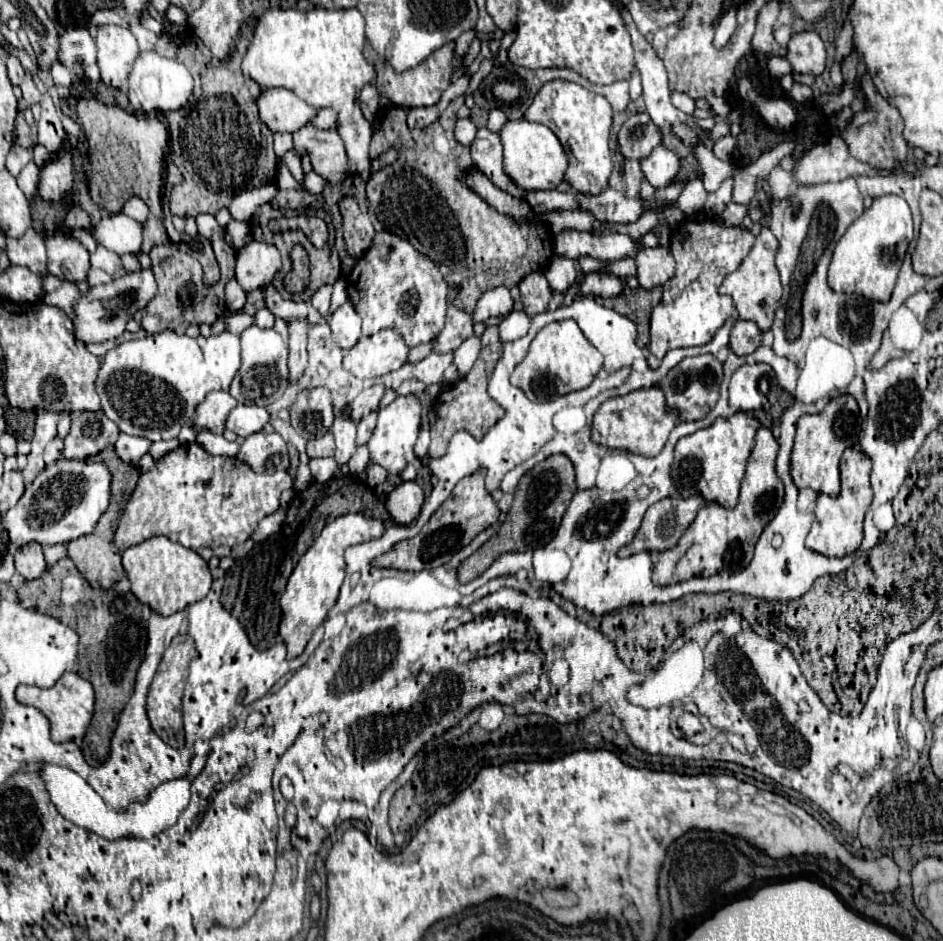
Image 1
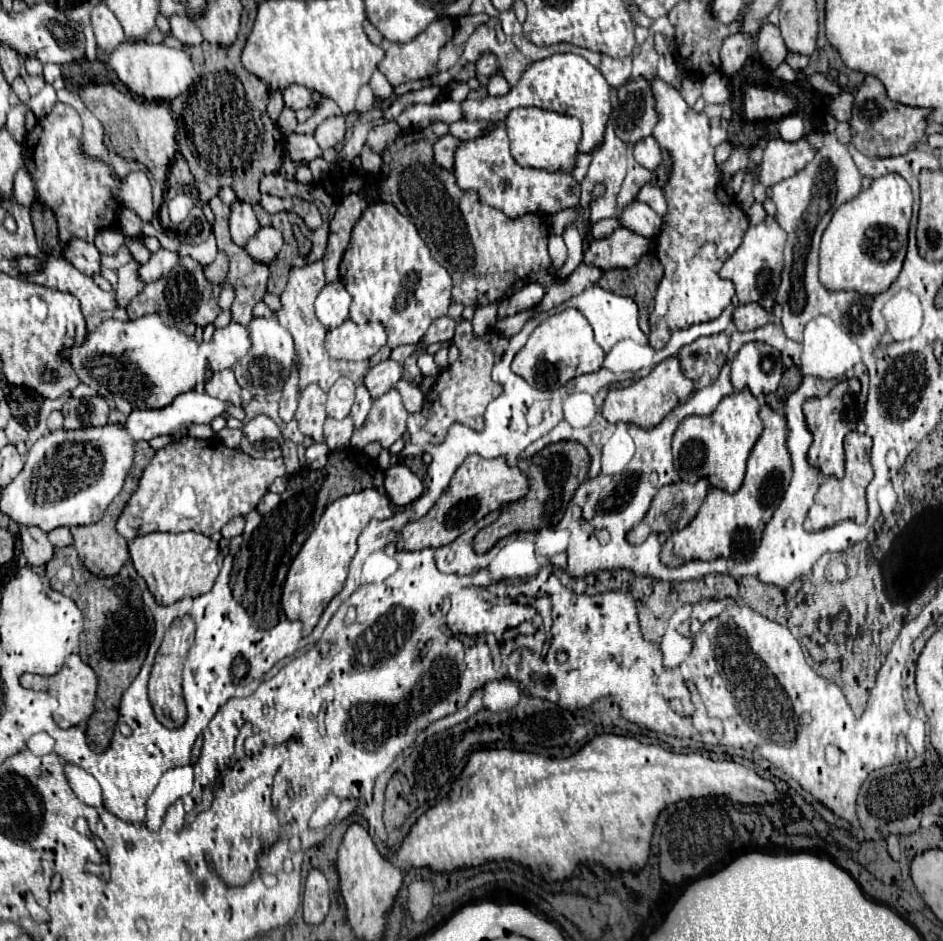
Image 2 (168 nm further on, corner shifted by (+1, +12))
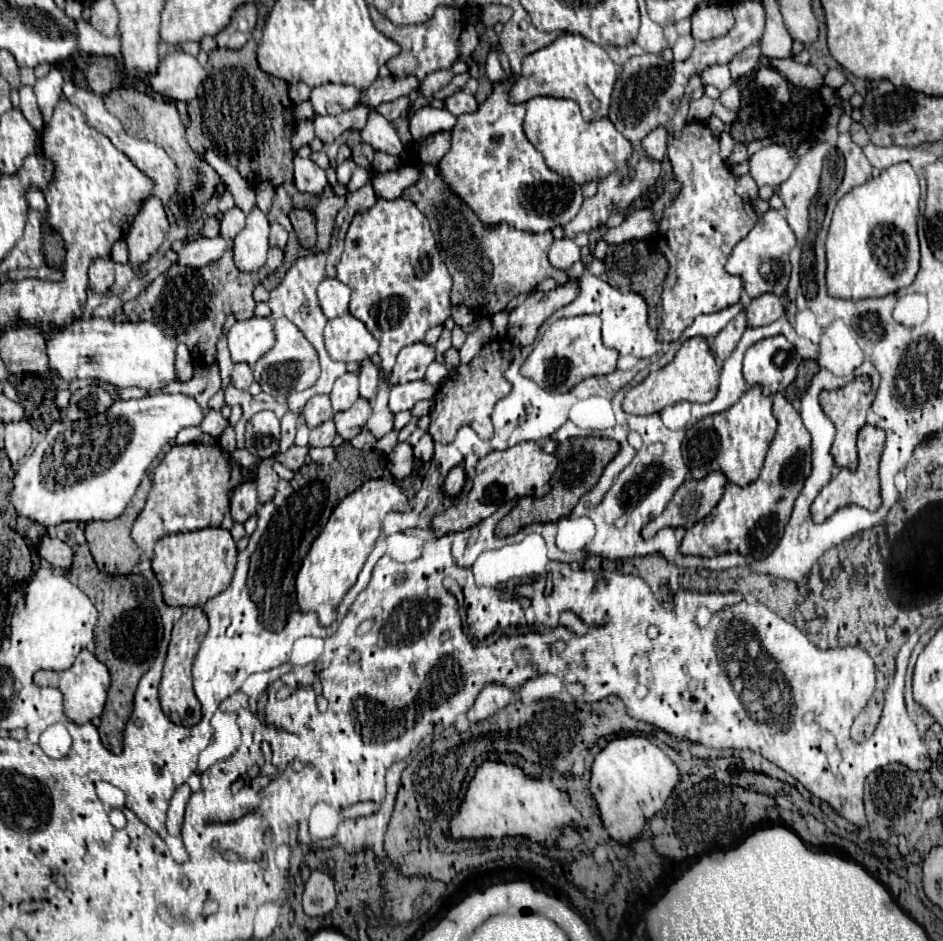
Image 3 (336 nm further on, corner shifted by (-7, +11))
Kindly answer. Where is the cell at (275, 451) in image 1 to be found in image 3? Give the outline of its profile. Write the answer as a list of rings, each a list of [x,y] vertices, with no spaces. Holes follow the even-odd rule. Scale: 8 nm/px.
[[[262,410],[246,422],[246,450],[258,458],[268,458],[276,454],[280,440],[280,420],[274,412]]]

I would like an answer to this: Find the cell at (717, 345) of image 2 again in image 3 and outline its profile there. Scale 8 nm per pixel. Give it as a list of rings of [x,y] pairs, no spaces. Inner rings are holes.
[[[742,310],[736,318],[732,318],[732,320],[728,322],[728,326],[726,326],[724,330],[720,330],[720,334],[718,334],[718,336],[712,340],[712,344],[710,344],[710,348],[716,352],[718,358],[724,360],[724,358],[728,358],[728,356],[732,354],[732,350],[736,348],[736,344],[738,344],[740,338],[742,338],[746,326],[748,326],[748,322],[746,322],[746,312]]]

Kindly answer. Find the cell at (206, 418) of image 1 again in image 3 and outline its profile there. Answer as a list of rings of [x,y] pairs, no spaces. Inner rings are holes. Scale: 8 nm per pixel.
[[[236,364],[234,366],[234,372],[232,372],[232,384],[240,390],[248,390],[250,384],[254,382],[254,376],[252,376],[252,368],[248,364]]]

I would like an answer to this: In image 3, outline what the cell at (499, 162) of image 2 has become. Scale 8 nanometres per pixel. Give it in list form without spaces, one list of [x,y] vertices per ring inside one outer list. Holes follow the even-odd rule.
[[[502,50],[500,64],[508,78],[494,82],[492,94],[480,102],[476,112],[466,112],[456,118],[456,126],[450,132],[450,150],[438,162],[438,170],[448,188],[472,208],[484,226],[504,222],[524,232],[546,232],[554,226],[566,226],[582,206],[582,188],[574,180],[550,170],[542,154],[528,142],[522,130],[526,106],[512,104],[508,96],[518,76],[510,70]]]

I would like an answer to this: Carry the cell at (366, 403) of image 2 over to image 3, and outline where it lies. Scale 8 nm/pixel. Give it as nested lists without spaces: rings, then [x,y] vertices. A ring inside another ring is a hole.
[[[368,358],[360,362],[360,372],[358,372],[358,380],[360,380],[360,396],[366,400],[374,400],[376,398],[376,390],[378,390],[378,380],[380,378],[380,370],[378,366]]]

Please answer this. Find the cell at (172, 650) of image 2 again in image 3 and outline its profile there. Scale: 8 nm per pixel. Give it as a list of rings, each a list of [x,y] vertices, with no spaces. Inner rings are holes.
[[[200,606],[184,608],[182,618],[178,620],[178,624],[172,630],[172,640],[168,646],[168,656],[166,656],[166,664],[164,664],[164,672],[162,672],[162,682],[160,682],[160,704],[162,704],[162,712],[174,724],[180,724],[180,726],[194,726],[202,718],[200,702],[192,690],[190,670],[192,670],[194,656],[196,656],[206,632],[208,632],[208,618]]]

